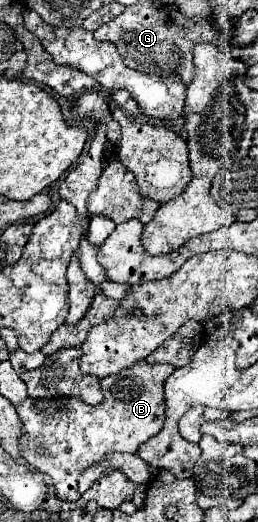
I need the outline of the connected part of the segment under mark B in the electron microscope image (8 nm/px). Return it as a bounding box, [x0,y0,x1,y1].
[17,361,173,501]

